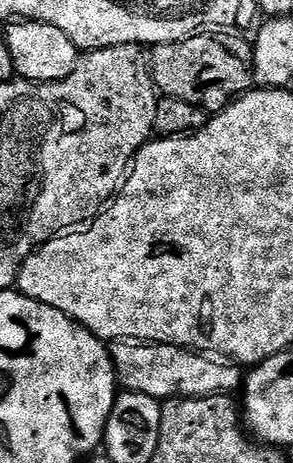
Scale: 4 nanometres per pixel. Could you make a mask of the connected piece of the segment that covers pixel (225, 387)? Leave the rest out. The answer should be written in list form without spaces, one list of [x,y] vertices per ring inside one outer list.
[[[116,339],[110,344],[111,360],[115,366],[115,378],[123,391],[145,393],[160,401],[174,401],[180,397],[196,399],[202,395],[235,393],[240,390],[245,375],[234,362],[220,361],[215,357],[185,347],[174,347],[168,343],[145,343],[137,339]]]

